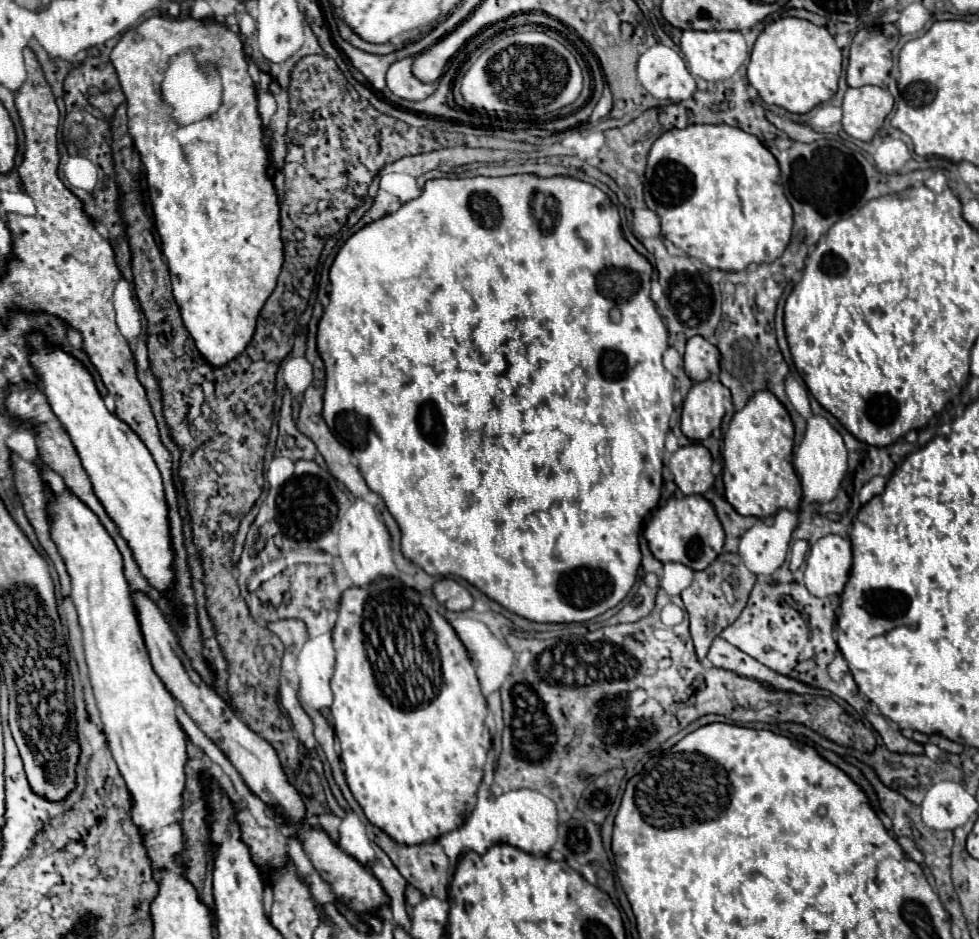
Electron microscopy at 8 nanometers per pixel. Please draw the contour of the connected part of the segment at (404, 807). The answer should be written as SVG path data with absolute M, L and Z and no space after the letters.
M398 579L374 581L366 589L350 587L344 591L342 601L340 601L342 605L338 611L338 621L336 621L336 627L332 633L332 641L334 641L334 649L336 649L336 662L332 676L334 699L330 711L332 711L336 737L342 747L342 763L344 763L346 781L352 789L354 799L364 809L368 821L378 825L382 831L386 831L390 837L394 837L394 841L398 841L402 845L420 845L420 843L438 839L438 837L454 831L474 811L476 793L478 793L478 787L484 777L484 763L486 763L488 749L492 745L492 737L486 727L486 715L488 715L486 699L480 691L476 667L470 661L466 647L462 645L456 631L450 627L450 623L442 615L426 613L426 609L418 601L418 595L406 595L406 591L408 591L408 587L404 583L400 583Z

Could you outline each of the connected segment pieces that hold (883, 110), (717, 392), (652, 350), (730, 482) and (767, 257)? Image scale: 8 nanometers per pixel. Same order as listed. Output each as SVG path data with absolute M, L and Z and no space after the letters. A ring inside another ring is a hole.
M866 85L848 89L842 103L842 127L854 139L870 141L892 107L894 98L886 87Z
M720 381L694 383L682 405L682 433L692 441L702 441L712 435L728 411L732 411L732 397Z
M512 175L512 177L472 177L472 179L432 179L426 183L420 197L408 201L396 213L390 213L374 223L368 223L358 233L354 233L338 251L334 265L330 267L330 303L324 309L324 315L318 323L318 353L324 361L325 387L323 394L322 417L334 437L340 443L346 443L352 455L358 459L358 469L366 479L368 487L378 493L402 533L402 553L420 569L424 569L432 577L460 577L472 583L478 591L482 591L492 601L500 603L504 609L536 621L536 623L582 623L590 621L608 609L616 607L632 589L636 581L636 573L640 567L640 541L638 535L642 531L642 523L646 515L658 505L660 489L662 489L662 451L666 431L670 431L670 415L674 411L672 395L674 395L674 375L664 369L662 355L668 349L668 331L658 315L652 299L650 299L650 263L638 255L630 243L622 237L620 231L620 215L612 205L608 195L604 195L598 187L572 179L572 177L550 177L542 179L536 175ZM618 305L622 311L620 323L612 323L608 311Z
M768 389L754 393L744 409L734 413L724 435L724 487L728 503L740 515L764 519L780 509L798 509L802 487L792 467L792 447L794 425L790 415Z
M688 125L662 133L648 153L644 201L662 221L662 237L710 269L744 271L750 263L776 261L792 233L792 205L784 197L776 157L758 137L730 125Z

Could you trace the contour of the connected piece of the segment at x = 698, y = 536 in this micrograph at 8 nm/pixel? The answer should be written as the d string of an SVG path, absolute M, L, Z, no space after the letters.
M686 495L682 499L670 497L668 503L660 507L650 519L644 537L658 561L678 561L692 567L694 571L706 569L720 555L724 545L722 523L718 521L712 503L706 501L702 495Z

